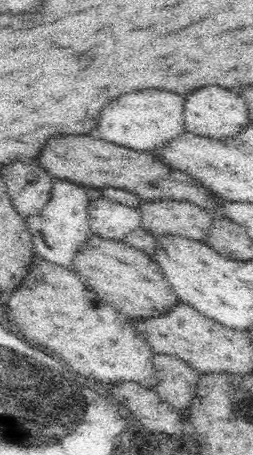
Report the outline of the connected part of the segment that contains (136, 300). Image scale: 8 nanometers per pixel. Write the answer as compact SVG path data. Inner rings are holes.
M93 236L76 255L72 269L80 274L87 289L129 318L152 319L168 313L179 303L178 295L164 277L162 268L152 257L120 241Z

